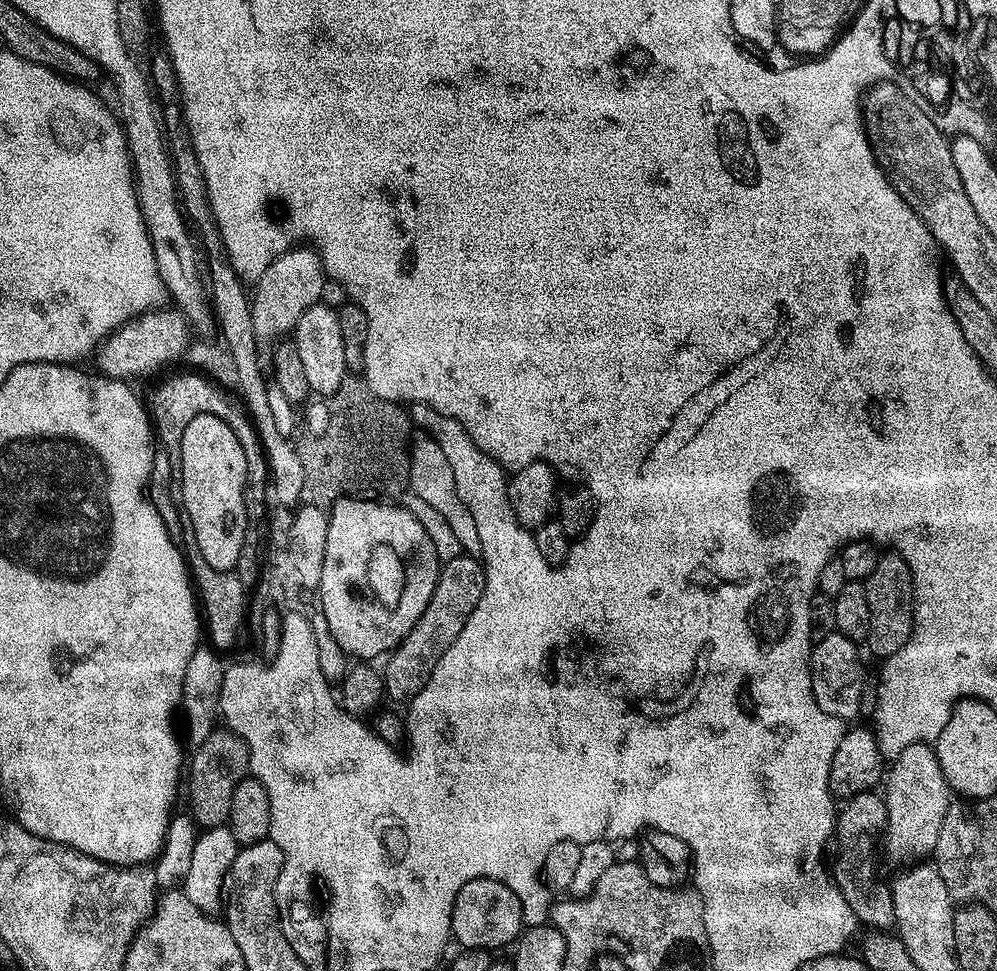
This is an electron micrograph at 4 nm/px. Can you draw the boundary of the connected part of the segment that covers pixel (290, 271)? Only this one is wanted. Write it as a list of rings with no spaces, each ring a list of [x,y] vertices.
[[[312,246],[289,247],[288,251],[272,262],[255,285],[256,293],[252,292],[250,296],[256,343],[272,346],[287,337],[284,335],[287,332],[289,335],[295,329],[298,318],[302,318],[310,306],[321,303],[320,295],[325,279],[324,261]]]

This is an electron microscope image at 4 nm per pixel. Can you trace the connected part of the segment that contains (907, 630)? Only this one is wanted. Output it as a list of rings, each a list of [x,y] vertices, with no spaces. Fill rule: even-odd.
[[[889,551],[881,555],[878,566],[874,566],[874,574],[863,581],[866,590],[866,602],[870,602],[870,634],[866,647],[879,658],[887,658],[898,654],[912,633],[914,626],[914,610],[916,609],[916,592],[912,589],[910,566],[899,554]]]

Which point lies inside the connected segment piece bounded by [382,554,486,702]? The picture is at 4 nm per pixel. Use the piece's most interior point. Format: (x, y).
(460, 586)

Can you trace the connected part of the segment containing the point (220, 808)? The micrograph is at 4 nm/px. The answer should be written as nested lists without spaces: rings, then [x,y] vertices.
[[[220,726],[208,735],[206,742],[195,745],[193,752],[196,753],[193,756],[191,753],[190,763],[186,768],[188,804],[201,829],[217,828],[228,819],[234,790],[249,775],[248,747],[237,732],[230,732],[227,727]]]

